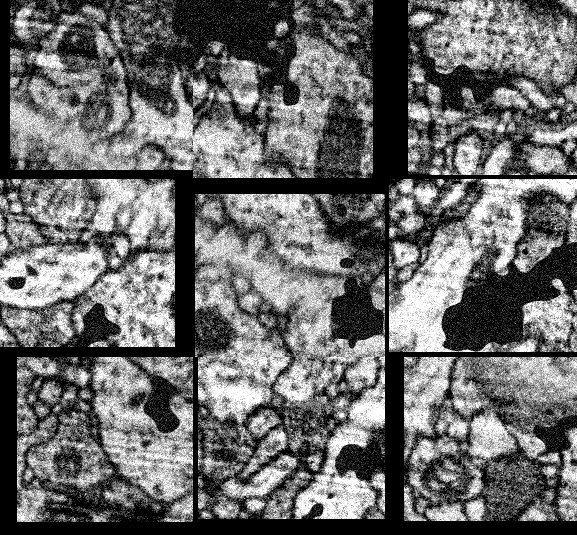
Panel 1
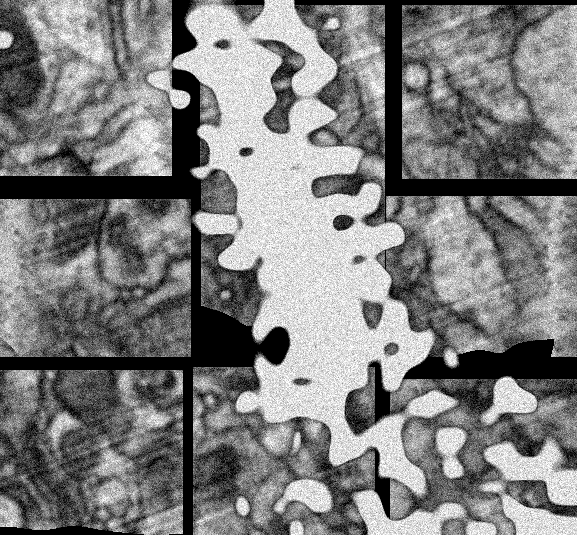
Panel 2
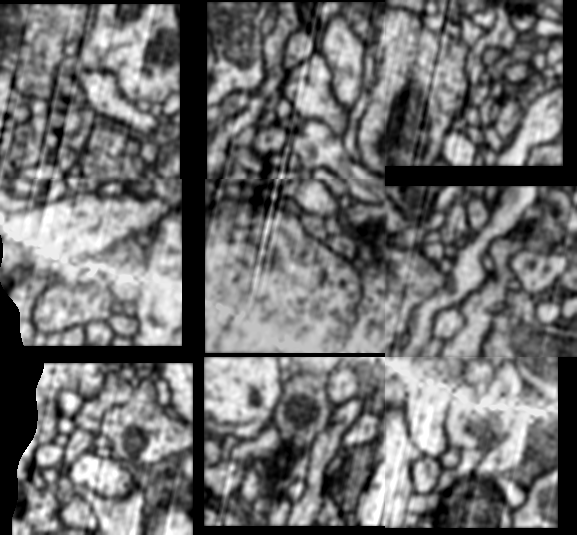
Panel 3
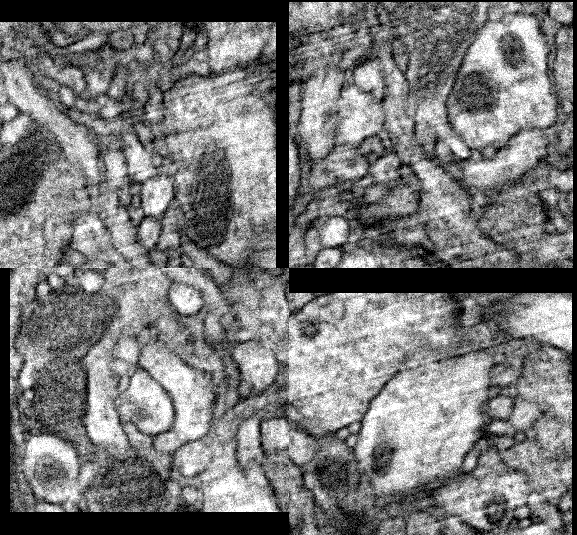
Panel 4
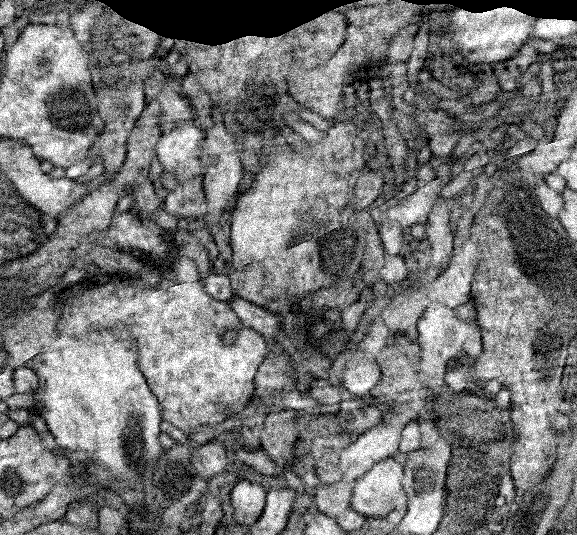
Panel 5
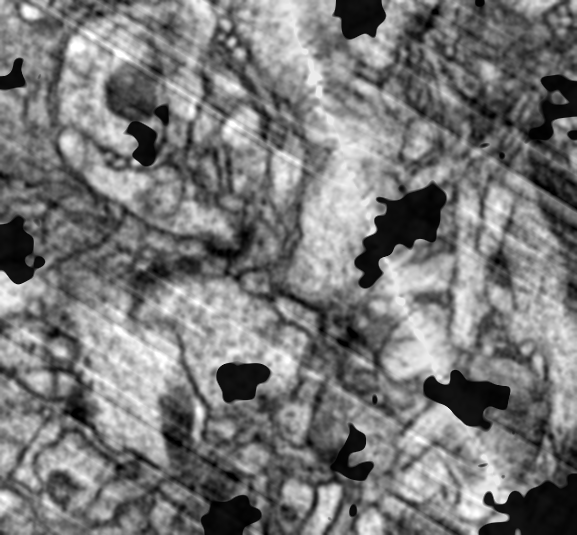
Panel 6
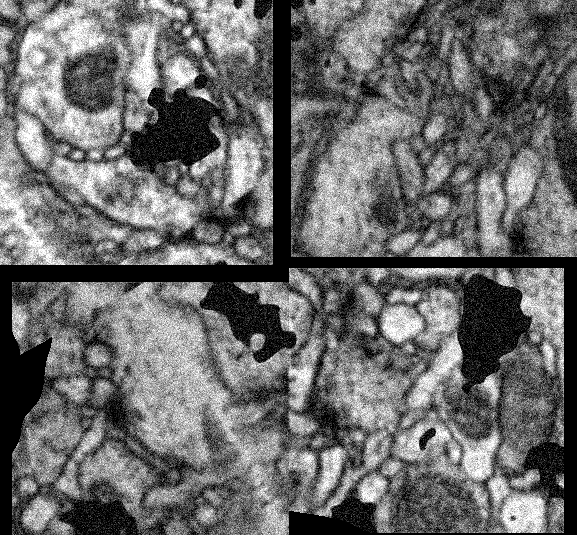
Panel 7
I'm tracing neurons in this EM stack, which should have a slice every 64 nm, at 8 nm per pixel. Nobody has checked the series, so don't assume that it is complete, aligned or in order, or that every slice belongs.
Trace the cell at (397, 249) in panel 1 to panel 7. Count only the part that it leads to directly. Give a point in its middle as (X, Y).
(436, 206)

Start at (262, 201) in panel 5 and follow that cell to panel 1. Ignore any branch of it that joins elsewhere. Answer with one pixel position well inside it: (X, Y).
(328, 119)

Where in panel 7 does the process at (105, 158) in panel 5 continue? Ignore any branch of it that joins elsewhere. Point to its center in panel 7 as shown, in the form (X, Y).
(136, 119)

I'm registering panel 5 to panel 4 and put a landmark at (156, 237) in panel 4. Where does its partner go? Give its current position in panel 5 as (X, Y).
(387, 276)

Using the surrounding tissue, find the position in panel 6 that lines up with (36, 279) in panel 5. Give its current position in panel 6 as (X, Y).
(106, 269)

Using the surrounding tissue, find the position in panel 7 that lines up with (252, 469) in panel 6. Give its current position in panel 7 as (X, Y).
(279, 452)

